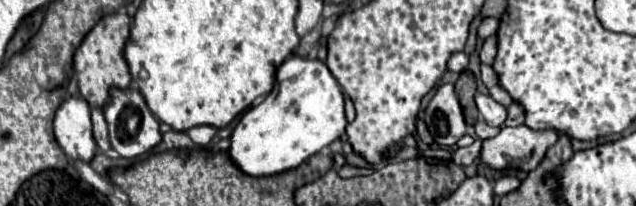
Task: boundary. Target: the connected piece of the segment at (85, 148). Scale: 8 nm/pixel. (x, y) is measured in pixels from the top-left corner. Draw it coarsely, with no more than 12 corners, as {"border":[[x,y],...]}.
{"border":[[66,98],[54,136],[72,160],[96,156],[90,104]]}

